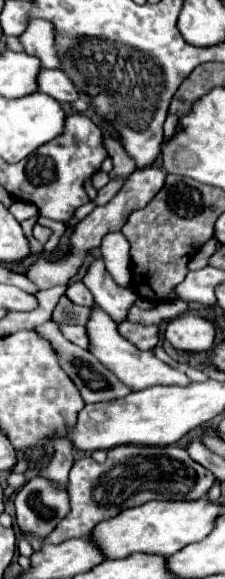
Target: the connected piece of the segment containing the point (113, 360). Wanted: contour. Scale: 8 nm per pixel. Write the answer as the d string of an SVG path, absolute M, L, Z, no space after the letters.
M95 304L91 306L91 316L89 316L85 328L87 328L87 336L89 336L89 352L109 372L113 372L119 378L119 382L123 382L127 388L131 388L131 392L139 392L149 386L189 386L191 384L191 380L185 376L185 372L167 366L153 352L139 350L129 340L125 340L117 330L117 322L113 322L113 318L109 318L109 314L105 314Z

